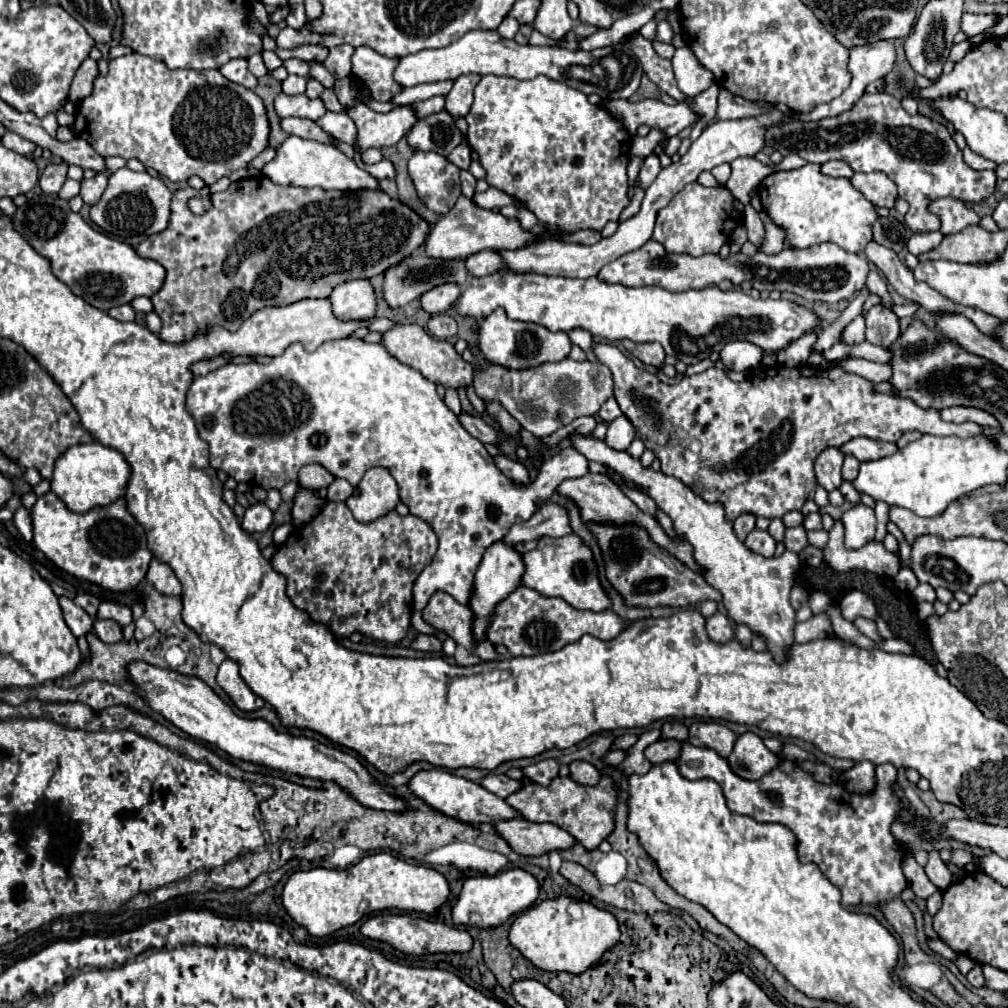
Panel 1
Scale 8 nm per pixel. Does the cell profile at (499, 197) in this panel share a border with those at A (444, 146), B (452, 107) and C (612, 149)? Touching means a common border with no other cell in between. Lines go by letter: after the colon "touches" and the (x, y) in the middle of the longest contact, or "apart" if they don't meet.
A: apart
B: apart
C: touches (510, 195)

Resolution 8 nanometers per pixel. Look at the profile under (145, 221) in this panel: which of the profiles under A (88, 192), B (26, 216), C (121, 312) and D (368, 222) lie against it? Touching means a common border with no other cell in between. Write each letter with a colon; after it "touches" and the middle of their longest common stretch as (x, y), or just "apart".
A: touches (103, 191)
B: touches (111, 235)
C: apart
D: touches (169, 218)

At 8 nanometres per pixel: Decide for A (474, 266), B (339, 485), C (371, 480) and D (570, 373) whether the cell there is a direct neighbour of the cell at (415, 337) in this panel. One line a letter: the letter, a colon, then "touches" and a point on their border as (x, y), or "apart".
A: apart
B: apart
C: apart
D: touches (473, 377)

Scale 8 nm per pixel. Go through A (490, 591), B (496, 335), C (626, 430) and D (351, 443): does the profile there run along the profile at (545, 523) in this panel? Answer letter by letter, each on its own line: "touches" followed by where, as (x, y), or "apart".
A: touches (508, 543)
B: apart
C: apart
D: touches (525, 519)

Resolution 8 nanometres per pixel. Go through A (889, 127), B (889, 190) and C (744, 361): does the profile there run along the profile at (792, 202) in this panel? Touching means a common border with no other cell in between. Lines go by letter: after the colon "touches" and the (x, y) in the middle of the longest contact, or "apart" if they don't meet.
A: touches (815, 162)
B: touches (862, 194)
C: apart

